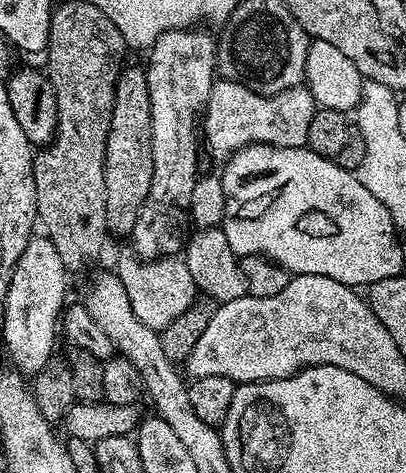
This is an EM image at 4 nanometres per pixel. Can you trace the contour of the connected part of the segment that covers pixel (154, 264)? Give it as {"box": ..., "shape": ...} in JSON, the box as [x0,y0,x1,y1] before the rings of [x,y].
{"box":[116,256,196,331],"shape":[[[129,256],[119,263],[118,269],[116,268],[116,276],[121,281],[128,297],[130,312],[141,325],[148,329],[161,331],[164,327],[168,327],[168,323],[172,323],[172,319],[176,319],[176,315],[188,311],[190,304],[196,300],[194,281],[190,277],[186,262],[182,259],[146,259],[141,261],[137,256]]]}

